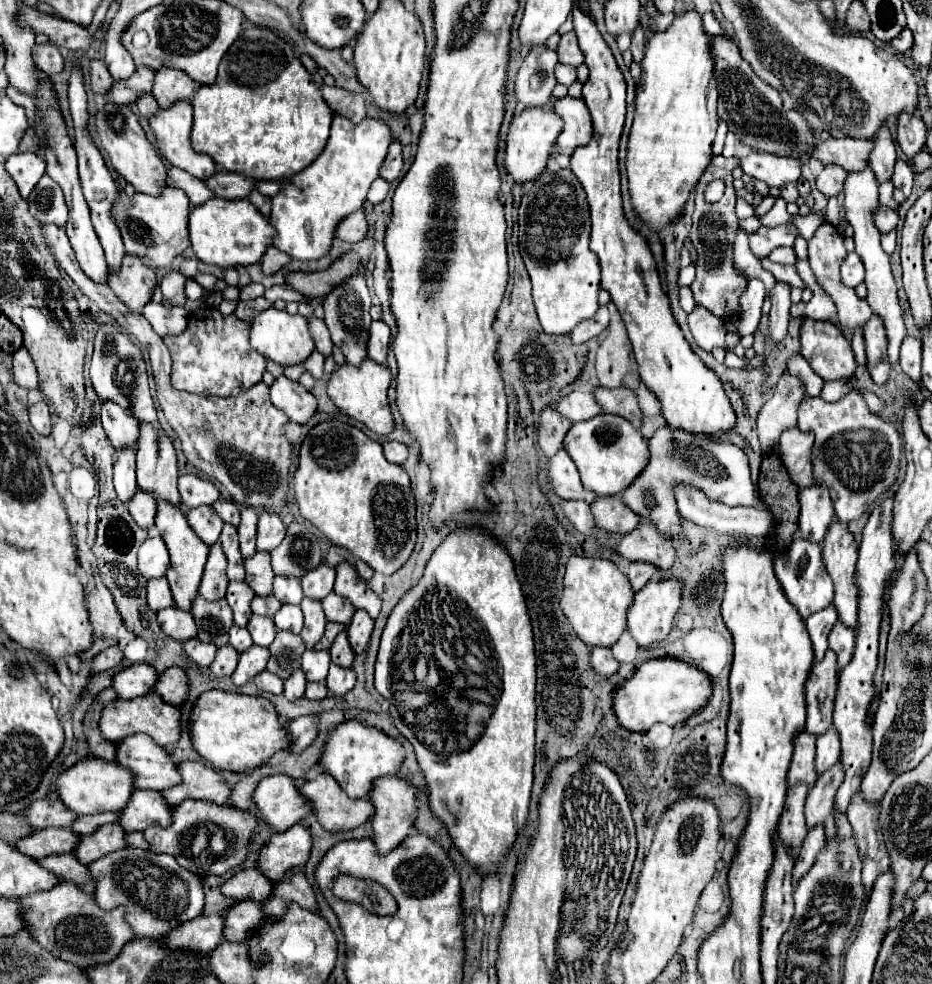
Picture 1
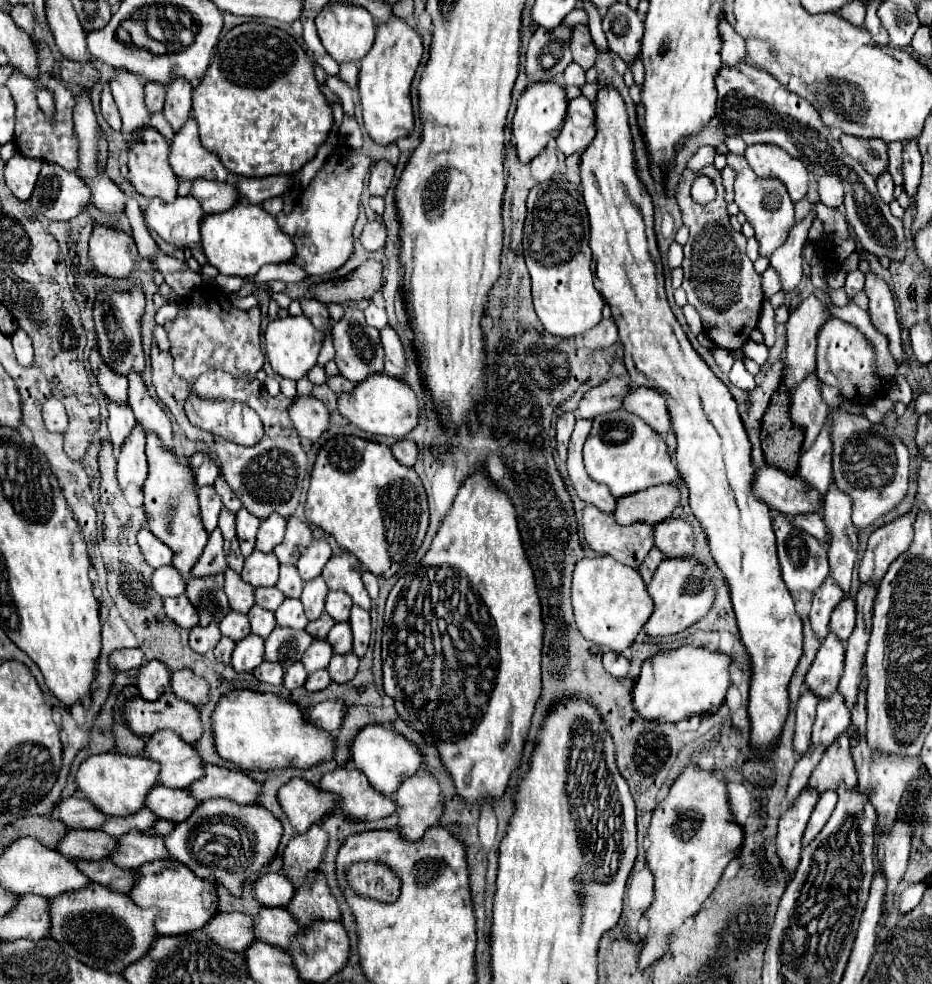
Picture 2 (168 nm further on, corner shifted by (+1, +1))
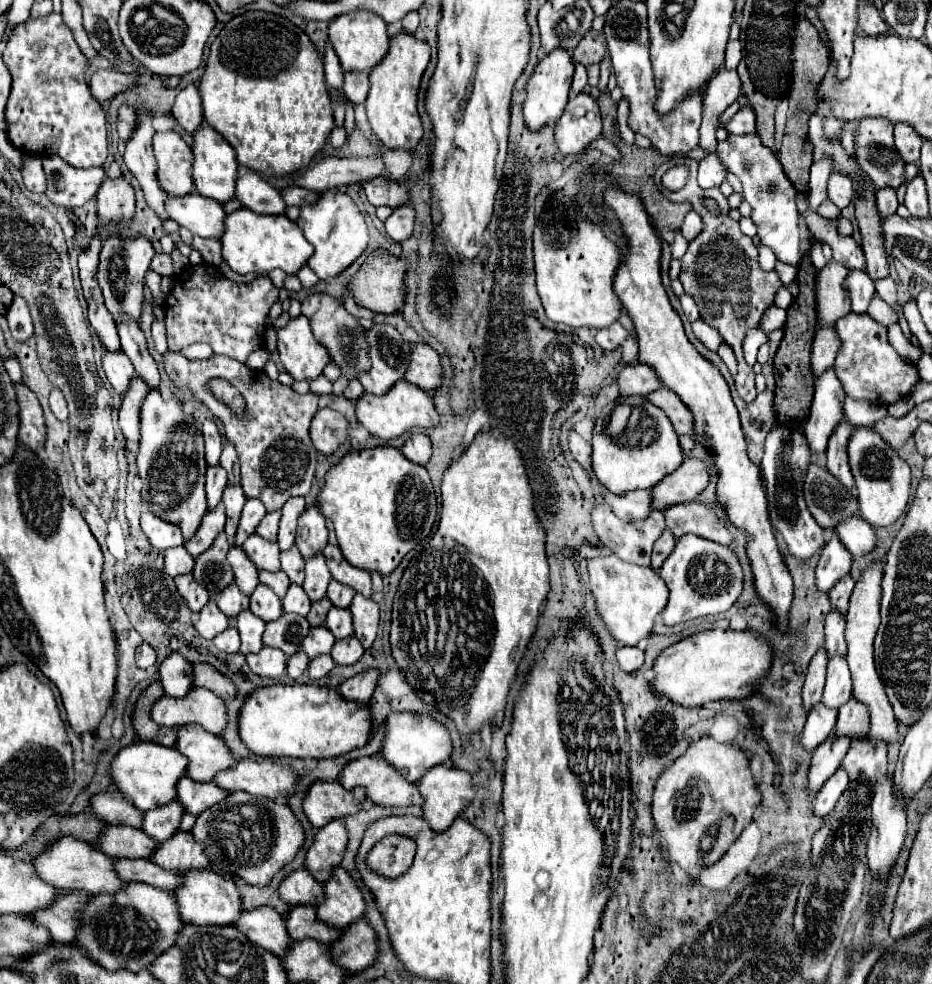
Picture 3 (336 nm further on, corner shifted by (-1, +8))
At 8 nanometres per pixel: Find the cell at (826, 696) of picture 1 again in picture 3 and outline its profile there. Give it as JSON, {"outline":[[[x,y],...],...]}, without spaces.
{"outline":[[[837,610],[829,612],[825,618],[825,650],[827,650],[829,658],[833,658],[837,654],[841,654],[841,656],[847,654],[843,622],[845,622],[845,616],[839,614]]]}

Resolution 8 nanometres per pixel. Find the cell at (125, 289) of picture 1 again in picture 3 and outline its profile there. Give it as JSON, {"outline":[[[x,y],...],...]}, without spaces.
{"outline":[[[105,178],[97,192],[97,208],[101,222],[131,220],[135,214],[133,186],[121,178]]]}

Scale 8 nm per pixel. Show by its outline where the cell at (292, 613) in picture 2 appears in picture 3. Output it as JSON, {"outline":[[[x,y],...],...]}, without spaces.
{"outline":[[[291,584],[285,598],[283,598],[283,610],[295,612],[299,616],[307,616],[309,608],[311,608],[311,600],[307,598],[305,590],[299,584]]]}

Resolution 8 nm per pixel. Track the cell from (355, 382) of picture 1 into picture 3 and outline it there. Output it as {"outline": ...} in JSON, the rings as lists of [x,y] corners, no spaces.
{"outline":[[[405,380],[397,382],[383,396],[363,394],[355,402],[355,412],[357,412],[359,422],[371,432],[371,436],[377,436],[377,438],[383,438],[383,440],[397,438],[397,436],[409,432],[411,428],[433,428],[433,426],[439,424],[439,412],[433,406],[433,398],[425,390],[413,386]]]}

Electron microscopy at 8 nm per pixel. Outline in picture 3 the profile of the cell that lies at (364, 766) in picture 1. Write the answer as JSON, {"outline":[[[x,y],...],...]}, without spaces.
{"outline":[[[401,712],[401,714],[389,716],[387,736],[385,736],[385,742],[383,742],[383,748],[379,754],[391,766],[409,770],[411,782],[419,782],[419,778],[423,778],[423,774],[427,774],[427,770],[431,770],[437,764],[447,762],[451,758],[451,752],[453,752],[453,742],[451,742],[447,726],[433,720],[431,716]]]}

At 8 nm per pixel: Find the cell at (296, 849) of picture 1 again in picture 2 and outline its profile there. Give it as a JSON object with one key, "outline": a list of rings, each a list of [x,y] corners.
{"outline":[[[313,825],[307,833],[295,835],[283,851],[283,869],[281,873],[295,885],[301,887],[307,871],[313,871],[321,865],[327,847],[327,833],[321,825]]]}

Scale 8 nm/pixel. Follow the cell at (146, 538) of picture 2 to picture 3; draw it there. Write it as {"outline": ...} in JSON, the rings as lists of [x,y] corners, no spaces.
{"outline":[[[149,510],[141,514],[141,528],[157,550],[177,548],[185,542],[179,532],[179,526],[171,526],[169,522],[163,522],[163,518],[155,518],[155,514],[151,514]]]}

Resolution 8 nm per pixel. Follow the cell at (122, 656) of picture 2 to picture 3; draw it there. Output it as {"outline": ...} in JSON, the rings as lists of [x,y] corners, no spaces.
{"outline":[[[141,644],[141,646],[137,648],[137,666],[139,666],[141,670],[147,670],[147,668],[155,666],[155,662],[157,662],[155,650],[153,650],[149,644]]]}

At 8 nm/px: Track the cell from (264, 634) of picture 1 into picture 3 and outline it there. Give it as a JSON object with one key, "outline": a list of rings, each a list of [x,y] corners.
{"outline":[[[259,584],[255,588],[255,592],[251,594],[251,612],[255,616],[259,616],[261,620],[265,622],[271,622],[275,618],[279,618],[283,614],[283,608],[281,608],[281,600],[277,598],[277,594],[265,586],[265,584]]]}

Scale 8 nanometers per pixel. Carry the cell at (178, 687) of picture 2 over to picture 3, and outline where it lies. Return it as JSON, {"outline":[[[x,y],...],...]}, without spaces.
{"outline":[[[209,664],[193,666],[193,684],[199,688],[207,688],[225,700],[235,698],[237,694],[237,686],[233,686],[233,682],[227,676],[223,676],[215,666],[209,666]]]}

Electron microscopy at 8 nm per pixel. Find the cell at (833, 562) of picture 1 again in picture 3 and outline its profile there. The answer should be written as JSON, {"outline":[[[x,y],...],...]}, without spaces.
{"outline":[[[843,418],[843,422],[839,422],[839,426],[835,428],[835,434],[831,434],[831,442],[827,446],[827,464],[825,468],[845,486],[845,488],[853,488],[853,474],[847,462],[847,438],[851,438],[851,430],[855,430],[851,426],[851,422],[847,422],[847,418]]]}

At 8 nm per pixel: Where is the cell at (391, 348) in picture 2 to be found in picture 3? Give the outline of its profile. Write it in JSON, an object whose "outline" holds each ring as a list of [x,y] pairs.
{"outline":[[[411,344],[411,362],[405,380],[433,394],[441,388],[443,366],[439,354],[427,344]]]}

